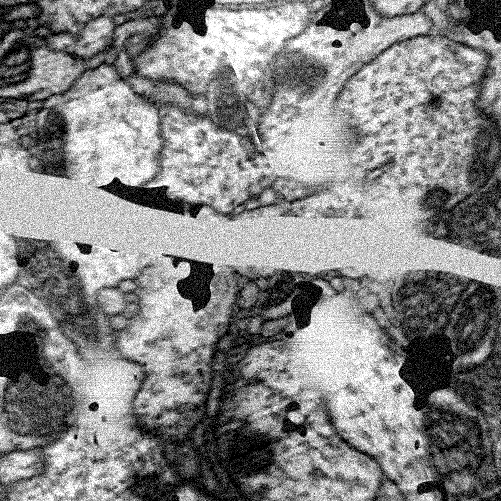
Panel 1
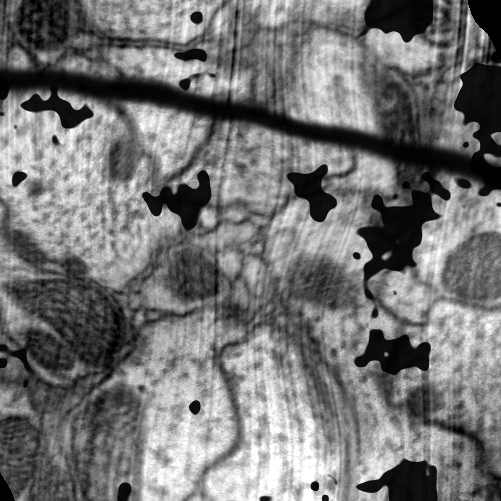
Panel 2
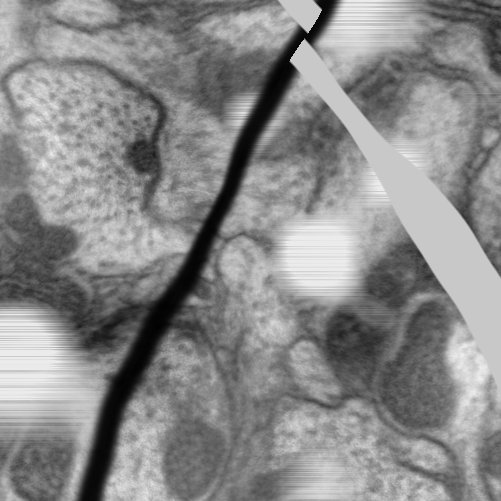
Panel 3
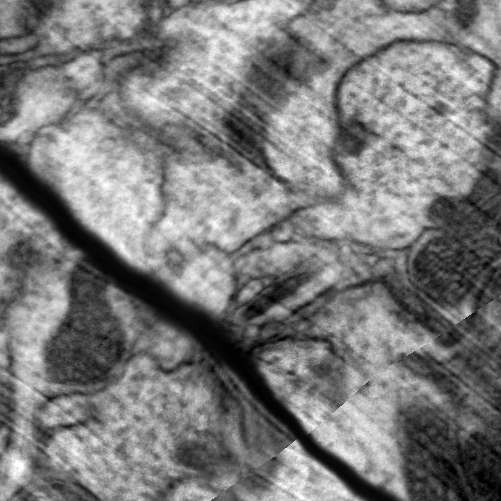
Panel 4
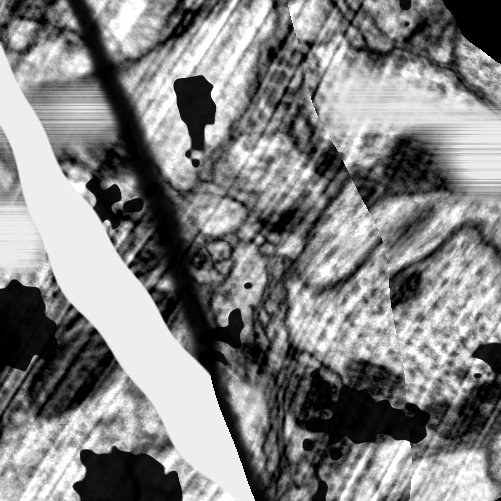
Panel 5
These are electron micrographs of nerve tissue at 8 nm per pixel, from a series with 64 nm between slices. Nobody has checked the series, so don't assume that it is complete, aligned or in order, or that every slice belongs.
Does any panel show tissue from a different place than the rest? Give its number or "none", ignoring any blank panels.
none

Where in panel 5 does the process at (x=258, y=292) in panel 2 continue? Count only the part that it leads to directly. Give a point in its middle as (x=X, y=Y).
(x=219, y=251)

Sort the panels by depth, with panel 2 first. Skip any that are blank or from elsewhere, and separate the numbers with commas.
2, 1, 4, 3, 5

